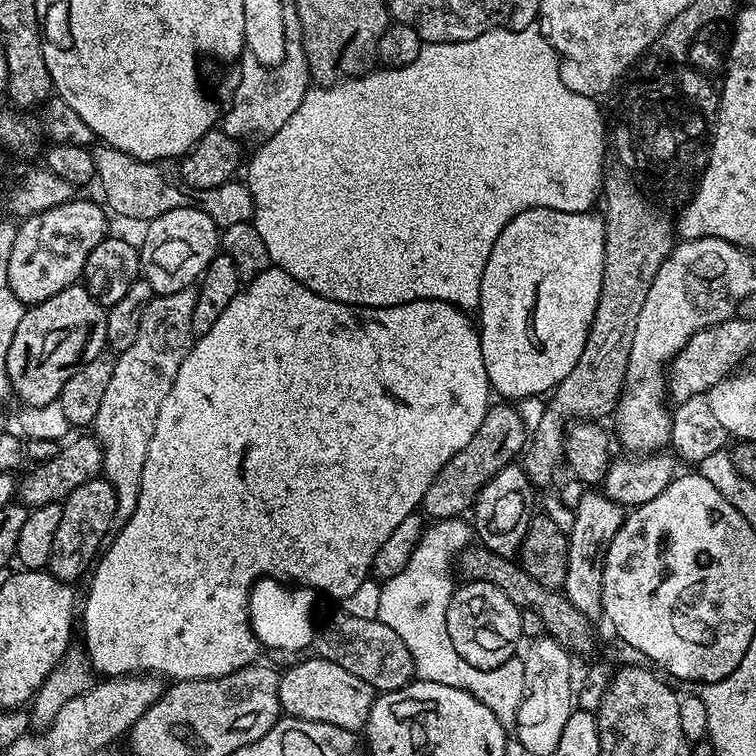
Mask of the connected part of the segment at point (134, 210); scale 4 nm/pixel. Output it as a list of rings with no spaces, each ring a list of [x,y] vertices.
[[[107,146],[93,147],[91,153],[96,167],[96,180],[101,190],[104,191],[103,203],[109,213],[117,212],[118,215],[125,216],[128,220],[147,222],[175,208],[189,207],[190,200],[187,196],[189,193],[175,179],[172,181],[160,169],[163,167],[159,163],[139,160],[122,150]]]

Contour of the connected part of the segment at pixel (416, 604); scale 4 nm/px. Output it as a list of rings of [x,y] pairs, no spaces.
[[[452,516],[449,520],[429,523],[416,544],[414,554],[410,554],[410,562],[406,562],[398,574],[379,585],[380,597],[376,600],[375,615],[390,626],[390,630],[394,630],[402,642],[406,642],[406,650],[410,650],[410,658],[416,667],[415,679],[442,682],[442,686],[466,690],[466,694],[478,698],[482,706],[490,706],[494,718],[498,718],[504,729],[512,730],[516,726],[518,706],[524,697],[523,659],[507,660],[497,668],[470,666],[470,662],[466,662],[466,658],[454,650],[450,630],[446,630],[446,610],[454,591],[453,561],[473,540],[474,529],[467,519]]]

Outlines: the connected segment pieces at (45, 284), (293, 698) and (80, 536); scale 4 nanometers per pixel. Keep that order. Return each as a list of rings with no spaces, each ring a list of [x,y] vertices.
[[[73,198],[62,206],[27,217],[17,227],[6,274],[10,290],[14,290],[25,306],[46,302],[46,298],[54,298],[58,290],[66,290],[83,277],[90,250],[94,250],[110,232],[109,217],[97,204],[92,200]]]
[[[317,655],[311,659],[300,660],[296,665],[293,663],[283,669],[278,686],[281,709],[299,720],[322,722],[359,733],[368,723],[372,703],[378,695],[376,689],[362,682],[362,678],[350,674],[350,670],[338,666],[338,662],[323,660]]]
[[[97,478],[82,482],[82,486],[62,502],[62,522],[58,522],[58,530],[54,534],[54,550],[50,550],[47,571],[65,582],[76,582],[84,571],[87,573],[109,535],[108,527],[114,524],[115,514],[116,494],[110,481]]]

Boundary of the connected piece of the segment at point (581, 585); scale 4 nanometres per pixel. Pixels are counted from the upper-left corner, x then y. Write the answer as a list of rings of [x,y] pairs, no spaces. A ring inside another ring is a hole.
[[[585,491],[584,497],[574,506],[572,529],[567,529],[568,566],[562,589],[565,598],[589,618],[596,618],[602,612],[602,570],[604,569],[604,551],[608,543],[618,534],[624,524],[626,509],[614,502],[603,491]]]

